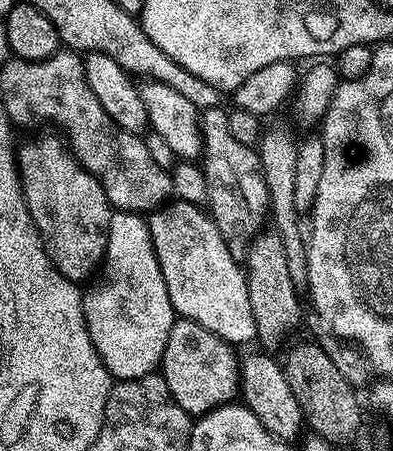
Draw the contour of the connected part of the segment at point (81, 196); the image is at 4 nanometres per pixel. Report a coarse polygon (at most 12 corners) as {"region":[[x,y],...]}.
{"region":[[19,148],[24,199],[48,259],[85,282],[112,208],[68,153]]}

